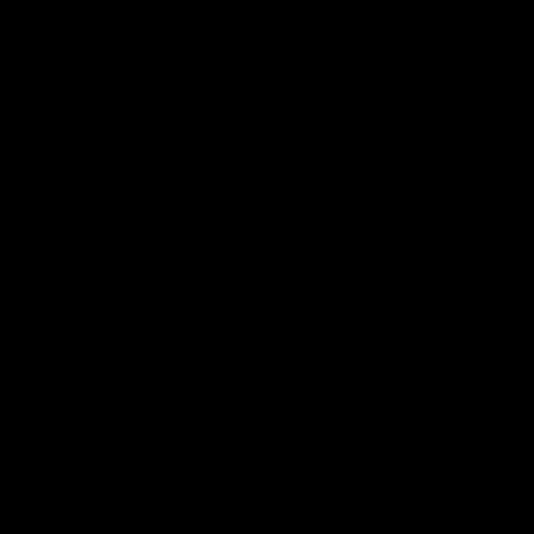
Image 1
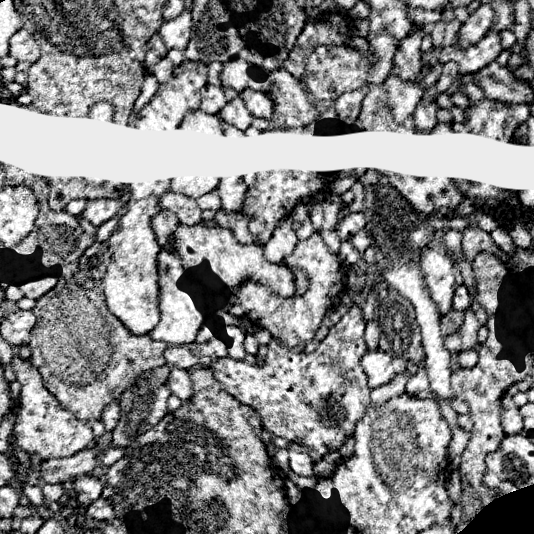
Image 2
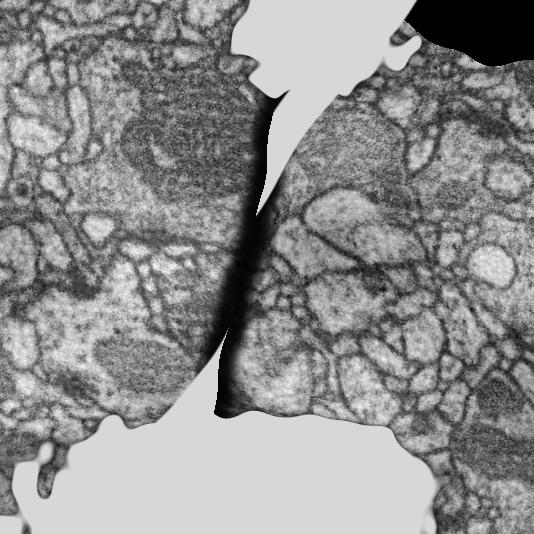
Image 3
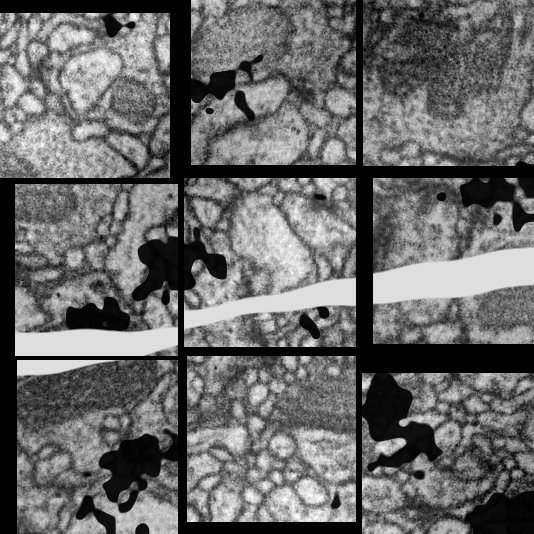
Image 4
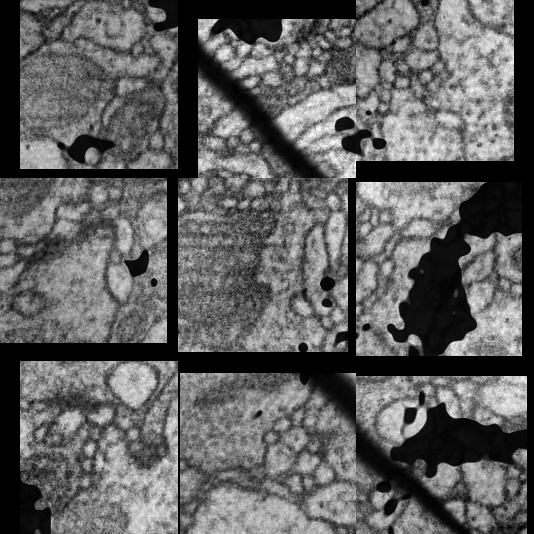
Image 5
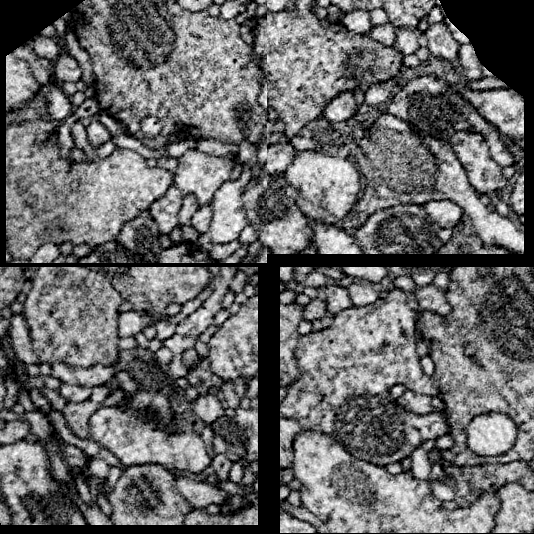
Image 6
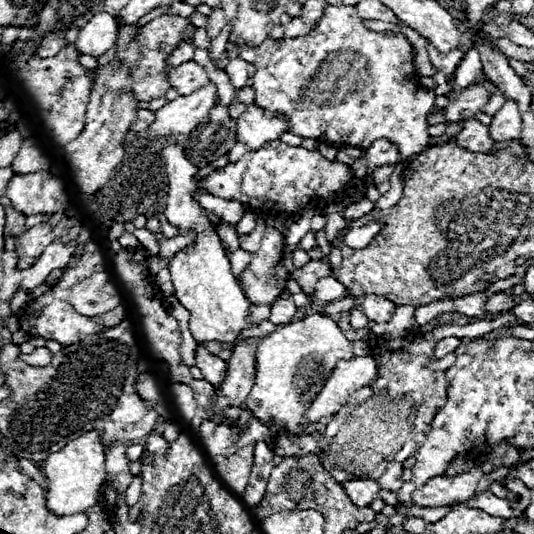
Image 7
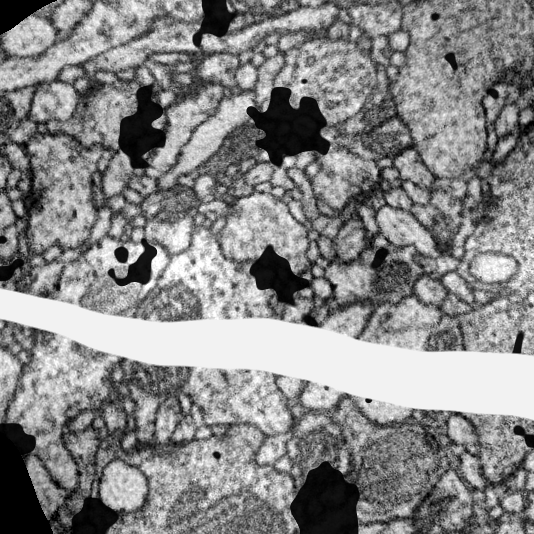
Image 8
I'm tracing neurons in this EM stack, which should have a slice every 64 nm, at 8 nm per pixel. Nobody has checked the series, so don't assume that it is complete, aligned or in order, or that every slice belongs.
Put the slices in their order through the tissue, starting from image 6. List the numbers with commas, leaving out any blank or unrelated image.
6, 8, 5, 3, 2, 4, 7

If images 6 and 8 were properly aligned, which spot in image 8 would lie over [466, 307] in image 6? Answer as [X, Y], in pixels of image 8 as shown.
[254, 484]

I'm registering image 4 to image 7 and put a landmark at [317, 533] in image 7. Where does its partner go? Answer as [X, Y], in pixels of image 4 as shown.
[104, 58]

